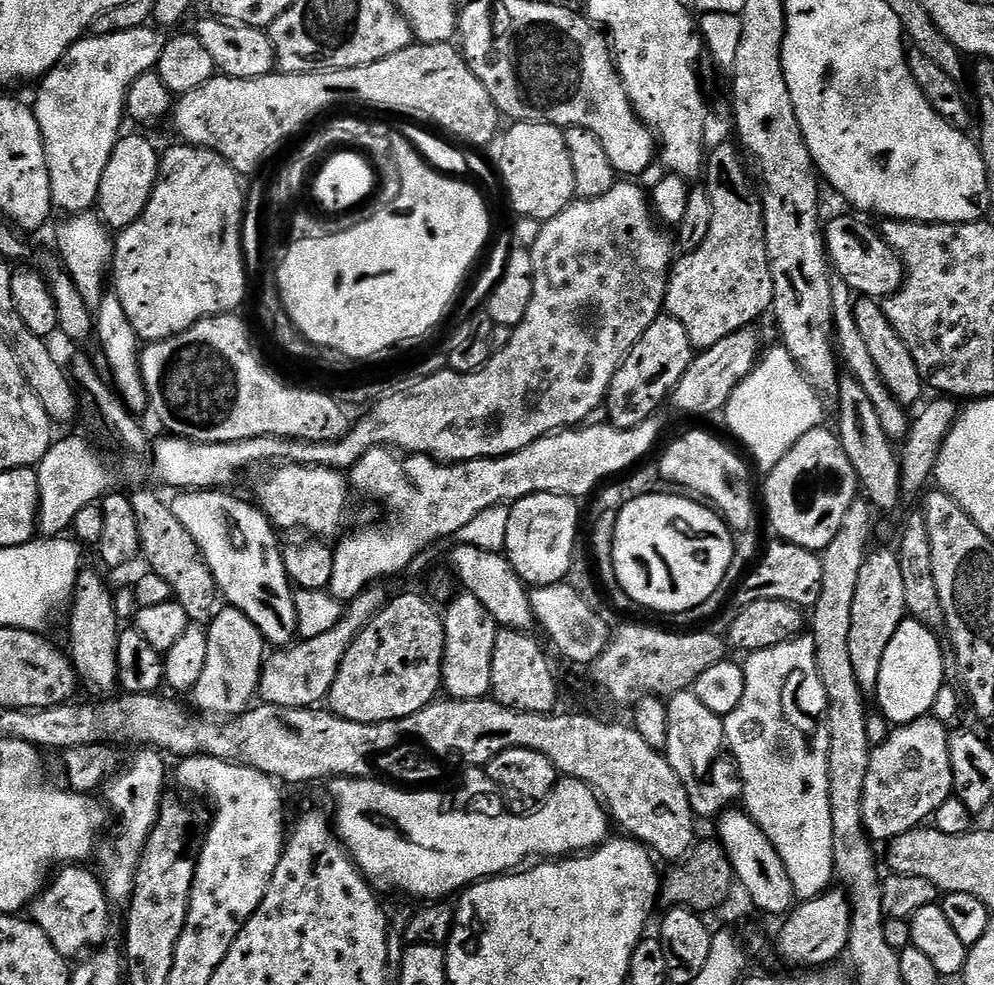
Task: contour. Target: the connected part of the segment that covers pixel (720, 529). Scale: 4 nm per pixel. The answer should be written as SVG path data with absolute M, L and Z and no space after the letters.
M687 495L634 498L616 513L613 564L625 597L652 612L689 612L718 590L736 549L734 532L717 513Z

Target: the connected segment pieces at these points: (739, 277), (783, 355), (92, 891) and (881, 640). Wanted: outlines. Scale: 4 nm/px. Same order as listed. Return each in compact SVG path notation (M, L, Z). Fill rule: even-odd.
M720 144L713 152L711 149L707 153L706 187L710 206L714 206L714 218L710 218L710 234L706 234L706 242L702 242L698 250L683 253L673 263L672 270L668 274L668 289L664 295L667 315L682 322L686 330L686 338L690 338L692 347L696 350L714 346L722 342L722 338L755 325L756 319L772 307L774 282L770 278L770 262L766 254L764 205L757 189L755 192L751 182L748 181L748 172L744 169L743 162L740 161L741 153L737 145L732 144Z
M783 346L777 348L769 347L756 361L756 369L745 378L734 390L734 394L728 399L727 406L722 410L722 417L728 423L728 428L748 447L748 452L764 467L770 470L782 462L782 458L810 430L821 427L825 423L824 408L825 401L812 389L810 382L806 379L799 366L792 361L792 355Z
M64 866L51 877L44 891L32 901L30 911L32 923L37 924L42 934L50 938L50 942L54 942L54 950L58 950L58 954L72 962L81 954L99 949L107 941L104 939L112 928L114 908L108 895L104 893L101 877L97 873L95 876L88 866Z
M880 548L869 551L862 562L862 570L858 574L858 590L854 590L854 610L850 610L850 663L854 666L854 678L865 694L875 693L878 673L882 670L882 654L886 654L886 646L890 646L890 638L898 634L898 626L908 616L905 601L905 589L902 583L901 567L895 551Z

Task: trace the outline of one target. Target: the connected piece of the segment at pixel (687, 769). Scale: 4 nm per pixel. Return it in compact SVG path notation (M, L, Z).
M695 691L679 692L667 697L668 733L666 734L666 757L675 774L689 794L690 806L695 815L719 817L732 804L741 799L742 781L735 760L726 754L724 721L714 710L704 705Z

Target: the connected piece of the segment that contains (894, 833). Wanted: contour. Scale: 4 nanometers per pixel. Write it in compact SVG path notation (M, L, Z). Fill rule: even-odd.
M925 718L915 720L909 724L901 724L893 727L888 733L888 737L881 744L875 745L872 749L872 757L870 758L870 770L866 770L866 786L862 786L862 818L864 819L864 828L868 831L869 837L873 841L890 842L894 838L906 834L910 830L921 827L927 818L935 817L938 806L942 806L942 802L946 802L954 794L952 791L952 771L950 770L950 746L948 745L949 729L938 719Z

